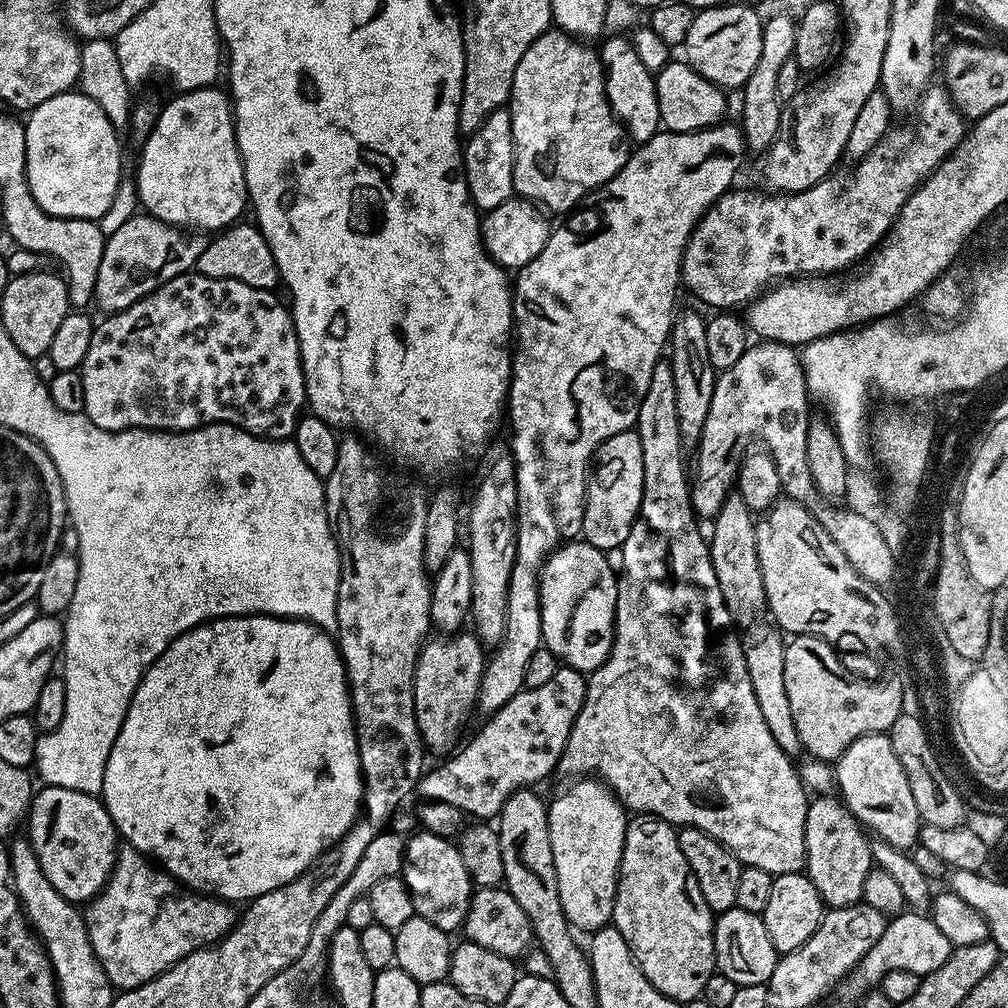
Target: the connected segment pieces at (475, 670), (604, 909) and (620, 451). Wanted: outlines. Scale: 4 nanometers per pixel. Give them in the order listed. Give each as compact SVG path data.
M471 631L440 634L420 649L414 670L414 714L420 736L429 753L448 754L457 747L460 727L468 720L480 699L480 683L486 663L486 648Z
M576 778L569 784L572 785L548 804L554 870L558 874L558 898L562 898L562 910L569 925L591 934L612 919L616 878L630 816L616 793L603 780Z
M635 430L606 438L596 449L584 494L583 543L605 554L624 547L642 502L642 442Z

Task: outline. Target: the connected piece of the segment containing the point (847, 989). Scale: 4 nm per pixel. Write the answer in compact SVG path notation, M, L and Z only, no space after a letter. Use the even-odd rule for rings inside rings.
M905 910L900 915L889 919L882 938L878 938L878 942L870 946L867 954L844 977L839 985L838 993L840 992L844 1000L859 1001L864 993L877 987L880 979L890 974L890 970L910 970L915 976L923 978L929 972L938 970L938 966L942 966L942 962L950 958L952 949L953 946L946 938L946 934L942 934L942 930L934 926L931 915L921 914L916 910Z

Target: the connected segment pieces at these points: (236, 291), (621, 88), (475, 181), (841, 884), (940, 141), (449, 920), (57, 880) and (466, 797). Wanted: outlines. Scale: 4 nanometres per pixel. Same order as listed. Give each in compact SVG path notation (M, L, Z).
M193 270L185 275L175 276L170 282L158 286L149 296L143 296L126 310L111 313L101 324L99 321L93 327L90 350L86 350L86 358L78 369L86 394L84 415L90 418L90 422L94 422L94 426L102 426L102 430L111 432L121 432L127 428L189 432L192 428L203 428L205 424L223 422L270 440L289 439L296 431L296 421L300 419L306 408L304 363L300 360L296 325L292 322L291 311L286 307L285 301L283 304L275 296L276 294L275 291L267 288L246 286L246 282L226 278L206 278Z
M609 35L605 40L604 45L599 45L598 55L600 64L604 68L604 93L608 99L608 104L612 107L616 119L623 124L627 139L636 146L645 144L651 136L656 135L661 127L656 77L653 72L646 70L646 66L642 66L642 62L638 62L638 52L634 50L631 39L627 35Z
M507 107L495 108L491 114L478 126L478 130L467 137L463 145L464 180L468 183L468 193L477 209L487 210L494 206L502 206L502 202L513 199L512 179L516 165L516 151L512 145L512 113Z
M820 794L809 799L804 827L804 872L814 882L828 908L845 908L863 901L862 886L874 867L870 836L843 799Z
M929 86L915 105L915 112L916 121L909 128L889 128L874 150L867 152L855 165L856 169L849 174L848 180L820 180L812 188L787 194L737 190L721 194L696 223L695 234L684 248L684 261L680 263L683 287L688 287L702 303L716 308L712 310L740 310L777 282L810 276L831 277L867 260L891 232L912 191L960 147L966 135L966 117L957 108L951 91Z
M420 830L417 836L408 836L404 846L402 875L411 890L416 915L434 922L443 932L455 933L464 923L472 901L474 885L462 862L459 847L451 839L436 836L433 832Z
M44 786L41 789L41 792L39 789L33 795L28 806L26 839L32 843L32 849L46 878L50 878L50 886L54 886L54 890L58 890L58 894L62 894L62 898L66 898L71 904L83 905L112 877L112 867L116 864L118 851L117 830L112 824L110 814L104 809L104 801L100 796L82 794L78 790L66 790L62 786Z
M560 666L550 682L533 688L521 688L518 694L514 694L514 698L510 698L510 702L506 702L485 719L488 721L477 730L476 737L464 749L461 747L455 754L449 755L445 759L449 760L438 765L433 772L432 769L425 771L416 783L413 795L420 797L420 800L449 804L462 814L468 815L469 812L472 818L499 817L506 798L510 798L510 794L514 794L517 788L536 786L539 780L544 780L552 771L557 771L566 750L566 742L570 738L570 730L578 718L578 710L582 710L584 705L587 685L585 673Z

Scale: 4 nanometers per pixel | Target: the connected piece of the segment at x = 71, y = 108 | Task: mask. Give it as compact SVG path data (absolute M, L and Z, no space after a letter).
M73 90L71 92L63 92L54 98L46 98L46 102L42 102L37 108L33 108L27 113L25 128L26 140L26 162L25 174L28 176L29 190L32 191L34 198L37 200L38 206L52 216L61 216L70 219L90 219L97 221L110 209L110 204L114 202L115 192L119 188L122 177L120 170L120 140L118 131L111 124L110 119L103 113L102 107L98 103L92 101L84 92Z

